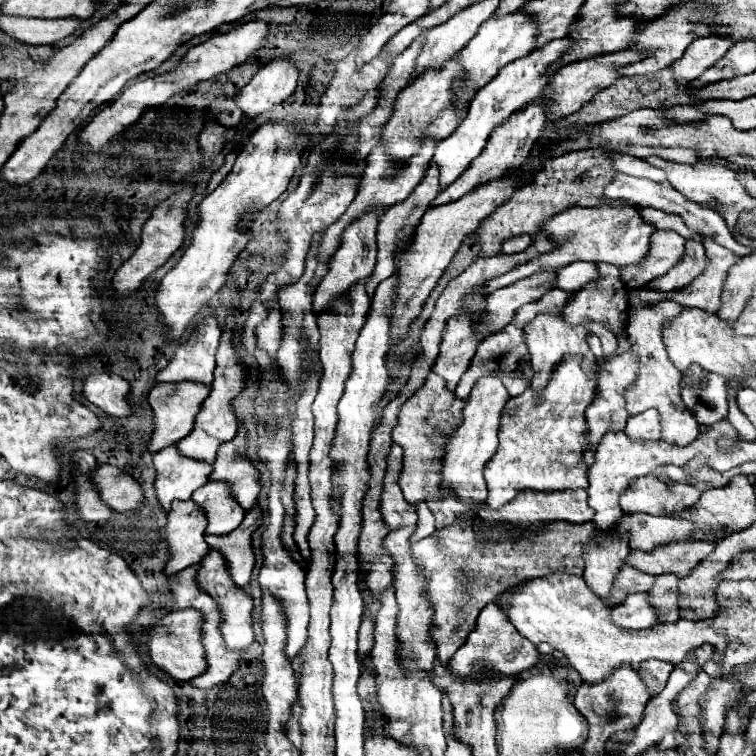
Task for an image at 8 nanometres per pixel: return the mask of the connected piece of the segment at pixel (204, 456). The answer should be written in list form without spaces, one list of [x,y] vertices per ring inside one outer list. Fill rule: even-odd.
[[[234,316],[226,318],[226,330],[222,332],[222,340],[220,340],[220,348],[216,354],[216,370],[214,370],[214,382],[212,382],[212,390],[210,396],[202,402],[202,410],[196,416],[196,424],[194,430],[182,438],[180,442],[176,442],[174,446],[178,448],[178,452],[190,460],[198,460],[198,462],[206,462],[206,464],[214,464],[216,460],[216,450],[220,444],[232,440],[238,432],[238,424],[236,424],[236,414],[234,414],[234,406],[232,400],[244,390],[244,378],[246,378],[246,370],[244,366],[240,366],[236,352],[232,350],[232,342],[230,342],[230,328],[234,326]]]

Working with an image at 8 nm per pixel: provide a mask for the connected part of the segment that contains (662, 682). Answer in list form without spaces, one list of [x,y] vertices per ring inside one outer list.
[[[642,662],[642,674],[638,674],[644,682],[646,688],[650,690],[650,694],[658,694],[662,692],[662,688],[666,686],[668,674],[674,670],[674,666],[670,666],[670,662]]]

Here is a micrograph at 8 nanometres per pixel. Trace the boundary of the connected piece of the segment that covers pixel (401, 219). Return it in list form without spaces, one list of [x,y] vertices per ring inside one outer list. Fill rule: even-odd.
[[[430,162],[424,178],[418,182],[414,192],[406,200],[388,206],[388,210],[382,214],[382,218],[378,218],[378,262],[372,272],[374,278],[370,278],[370,290],[374,290],[374,286],[378,286],[378,282],[382,282],[382,278],[388,278],[390,274],[394,274],[394,250],[398,250],[398,246],[402,246],[402,238],[406,238],[406,234],[410,234],[410,226],[418,226],[420,218],[430,208],[432,200],[438,196],[440,190],[442,188],[438,182],[438,166],[436,166],[436,162]]]

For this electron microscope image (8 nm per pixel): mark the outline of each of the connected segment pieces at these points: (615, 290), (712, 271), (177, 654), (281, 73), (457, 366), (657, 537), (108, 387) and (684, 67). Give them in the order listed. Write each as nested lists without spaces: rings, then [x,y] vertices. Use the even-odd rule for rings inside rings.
[[[598,263],[598,278],[586,282],[578,292],[570,296],[569,302],[563,308],[563,315],[568,322],[582,324],[590,320],[598,320],[610,330],[622,328],[626,322],[626,311],[628,310],[628,290],[626,289],[622,278],[620,278],[620,268],[612,264]],[[625,288],[625,293],[622,290]]]
[[[702,234],[698,236],[702,238],[708,256],[706,270],[700,274],[700,278],[690,282],[686,290],[678,290],[678,294],[654,294],[650,290],[640,288],[638,292],[642,294],[642,298],[646,298],[646,302],[658,302],[658,298],[674,298],[674,302],[678,302],[684,308],[702,308],[706,312],[720,310],[722,306],[720,296],[724,290],[724,282],[728,270],[734,266],[734,262],[738,262],[738,254],[716,244],[710,236],[702,236]]]
[[[178,610],[172,614],[166,614],[156,626],[150,626],[150,640],[148,640],[148,658],[150,662],[160,668],[162,672],[170,674],[176,682],[188,682],[190,678],[202,674],[206,670],[204,664],[204,650],[202,650],[202,630],[198,630],[200,622],[198,610]]]
[[[274,58],[260,66],[254,78],[236,94],[236,104],[244,118],[256,118],[268,112],[276,102],[288,98],[298,80],[298,68],[290,58]]]
[[[450,318],[446,322],[440,352],[438,358],[432,364],[432,370],[446,380],[446,388],[454,390],[462,374],[466,372],[470,358],[474,356],[474,350],[482,338],[474,338],[472,332],[472,318]]]
[[[634,514],[620,520],[616,534],[628,534],[630,550],[652,552],[662,544],[694,540],[694,522],[672,516],[650,518],[650,514]]]
[[[90,372],[84,376],[82,396],[108,416],[130,416],[126,402],[130,384],[114,372]]]
[[[708,36],[694,40],[686,48],[684,56],[672,64],[674,76],[678,76],[680,82],[692,82],[704,70],[714,66],[728,52],[732,44],[734,40],[728,36]]]

